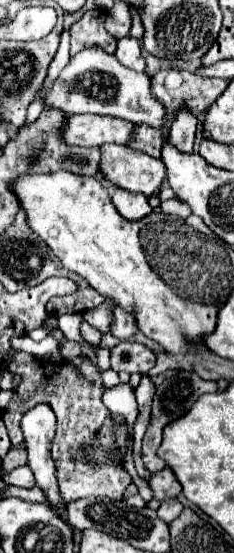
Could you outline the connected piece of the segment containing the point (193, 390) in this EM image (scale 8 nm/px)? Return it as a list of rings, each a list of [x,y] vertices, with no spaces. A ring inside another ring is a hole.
[[[177,369],[171,371],[165,381],[157,387],[157,393],[153,397],[153,411],[151,411],[151,423],[147,427],[147,433],[143,437],[143,463],[149,469],[149,473],[161,471],[165,467],[165,461],[161,461],[161,457],[157,457],[157,445],[161,445],[161,437],[163,437],[163,429],[165,425],[169,425],[169,421],[175,421],[177,417],[183,417],[187,413],[187,409],[193,407],[193,403],[205,395],[205,393],[217,393],[217,383],[213,381],[205,381],[201,379],[197,373],[193,371],[185,371],[185,369]]]

